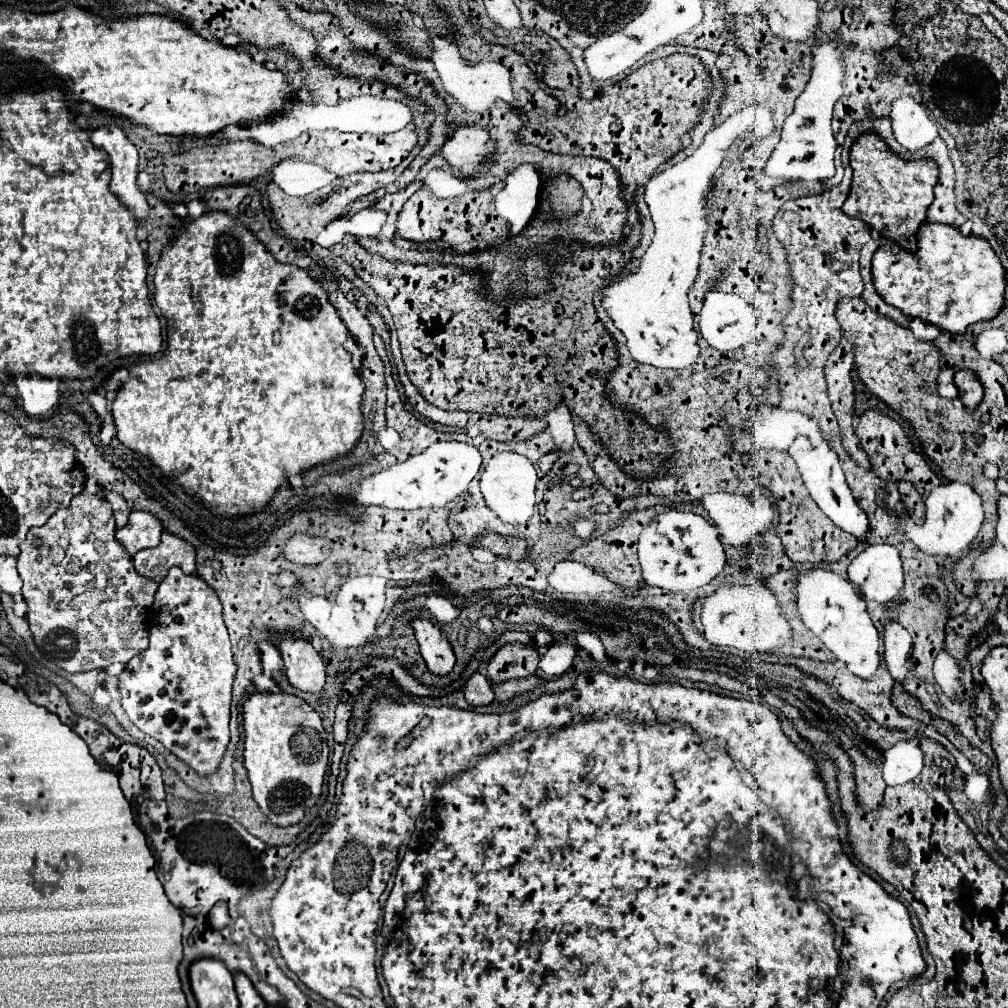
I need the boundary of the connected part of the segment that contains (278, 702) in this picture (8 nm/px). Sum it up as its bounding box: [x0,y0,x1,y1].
[242,693,328,827]

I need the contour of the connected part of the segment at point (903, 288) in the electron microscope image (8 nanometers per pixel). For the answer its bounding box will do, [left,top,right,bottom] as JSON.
[872,223,1004,333]

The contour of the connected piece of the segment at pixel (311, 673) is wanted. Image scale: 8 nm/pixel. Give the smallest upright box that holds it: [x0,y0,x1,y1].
[278,633,326,693]

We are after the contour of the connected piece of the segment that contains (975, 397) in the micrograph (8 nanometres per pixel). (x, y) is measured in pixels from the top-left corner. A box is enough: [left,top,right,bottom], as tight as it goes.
[954,371,984,409]

